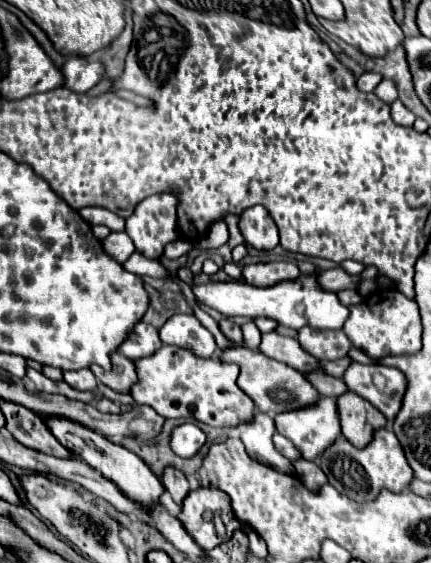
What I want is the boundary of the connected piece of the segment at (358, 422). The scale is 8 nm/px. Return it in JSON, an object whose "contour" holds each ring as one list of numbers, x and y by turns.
{"contour":[[354,392,338,398,338,414,342,436,348,438,348,442,352,442,356,448,366,448,366,444,372,442,372,436,380,428,386,428,388,422,378,408]]}

